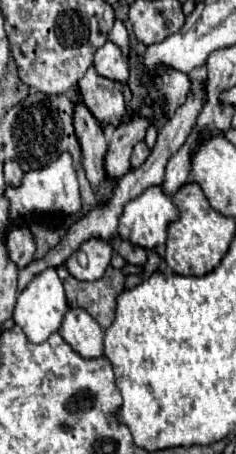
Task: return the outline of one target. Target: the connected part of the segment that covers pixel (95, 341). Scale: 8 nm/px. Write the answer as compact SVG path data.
M69 308L59 328L59 334L83 358L99 358L103 354L103 330L85 310Z

